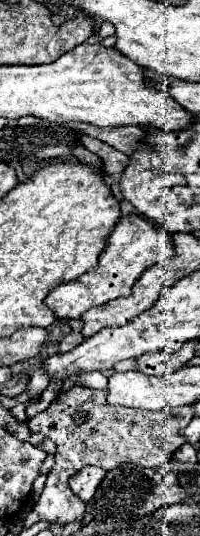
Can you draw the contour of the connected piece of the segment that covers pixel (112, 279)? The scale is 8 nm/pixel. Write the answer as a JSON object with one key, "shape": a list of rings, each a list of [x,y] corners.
{"shape":[[[134,213],[124,215],[110,231],[106,249],[100,253],[98,265],[88,273],[80,275],[76,281],[64,283],[50,291],[44,303],[54,311],[56,319],[78,319],[96,305],[108,303],[118,297],[128,297],[142,271],[146,271],[154,263],[160,263],[162,259],[170,259],[170,251],[174,251],[174,247],[168,233]]]}

